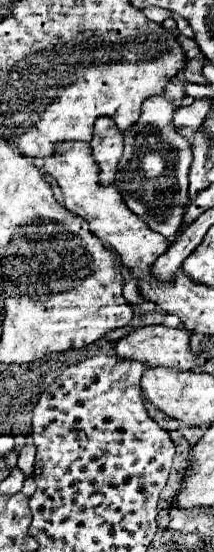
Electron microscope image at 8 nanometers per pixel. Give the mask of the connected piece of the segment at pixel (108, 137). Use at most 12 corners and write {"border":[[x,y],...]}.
{"border":[[97,119],[91,147],[101,185],[111,185],[123,151],[113,119]]}

